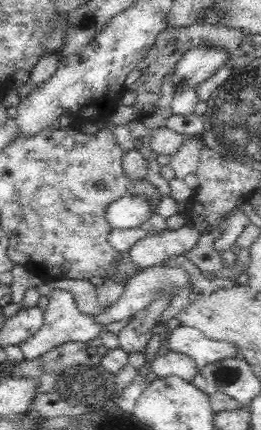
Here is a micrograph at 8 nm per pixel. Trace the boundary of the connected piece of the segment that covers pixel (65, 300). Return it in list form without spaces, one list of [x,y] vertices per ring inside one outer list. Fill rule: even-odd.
[[[54,289],[48,299],[49,303],[42,313],[42,327],[30,339],[26,339],[19,345],[25,355],[25,359],[36,359],[36,357],[44,355],[49,349],[56,347],[56,345],[66,344],[70,341],[90,342],[102,332],[110,332],[110,334],[117,336],[119,331],[130,321],[130,318],[126,318],[122,321],[104,325],[96,321],[94,316],[79,311],[73,294],[64,289]]]

